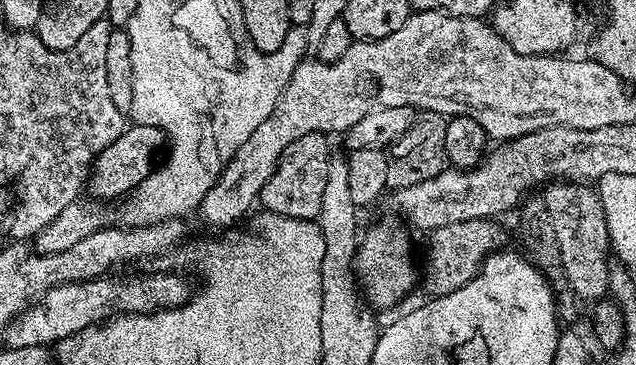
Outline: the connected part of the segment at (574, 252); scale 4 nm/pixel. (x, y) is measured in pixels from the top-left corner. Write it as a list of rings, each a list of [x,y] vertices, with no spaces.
[[[554,181],[543,192],[547,213],[551,213],[551,222],[555,225],[555,241],[559,241],[569,288],[582,304],[592,305],[606,298],[609,295],[611,244],[603,201],[596,190],[584,182]]]

